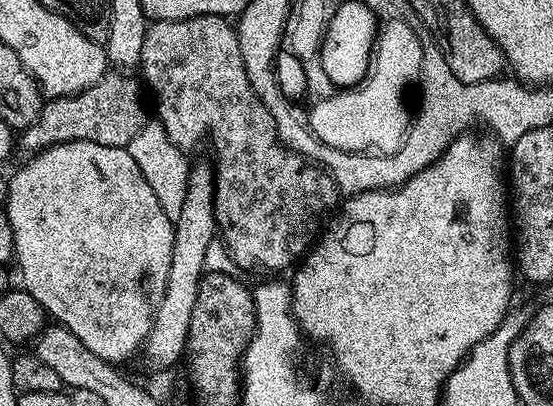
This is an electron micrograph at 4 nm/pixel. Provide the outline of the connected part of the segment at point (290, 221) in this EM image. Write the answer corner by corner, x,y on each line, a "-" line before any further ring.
224,16
153,21
144,34
140,72
146,75
154,91
154,100
158,103
156,119
166,128
175,146
189,150
210,135
211,142
218,147
214,222
232,260
246,268
297,265
323,231
324,221
339,207
340,189
325,168
278,141
280,125
274,120
271,105
264,103
255,94
252,82
248,82
235,25

